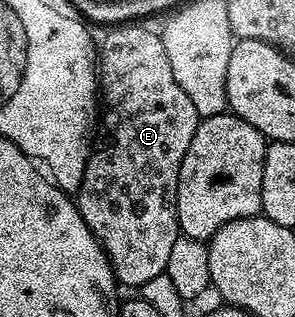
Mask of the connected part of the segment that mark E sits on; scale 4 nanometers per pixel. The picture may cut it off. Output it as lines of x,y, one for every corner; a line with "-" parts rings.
128,22
108,27
104,31
107,33
104,34
103,41
101,39
98,41
97,88
101,93
101,135
98,137
97,147
92,151
89,162
85,166
83,181
77,193
77,203
81,218
85,218
85,226
89,226
89,230
95,235
97,242
105,250
116,281
124,289
127,287
135,288
135,290
142,289
143,284
149,282
150,279
164,275
166,262
169,260
169,254
172,253
173,244
181,236
179,220
175,216
177,214
177,186
179,185
179,175
181,174
181,162
189,150
189,142
193,142
193,134
197,130
201,119
197,114
197,106
193,106
189,94
185,94
185,90
181,90
181,86
177,86
177,78
173,78
173,66
169,66
169,54
165,54
165,42
162,35
156,29
154,32
153,29
142,28
142,26
144,25
139,22

